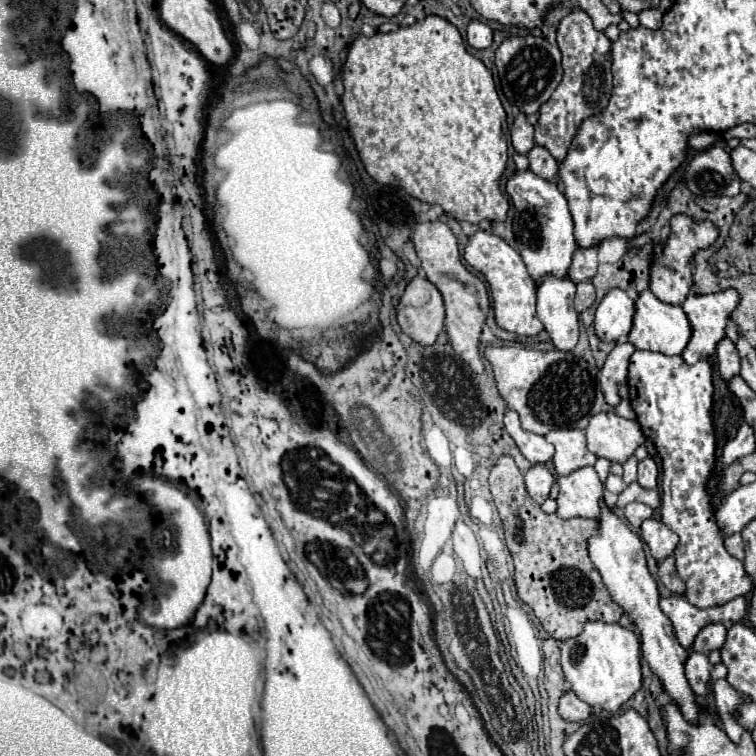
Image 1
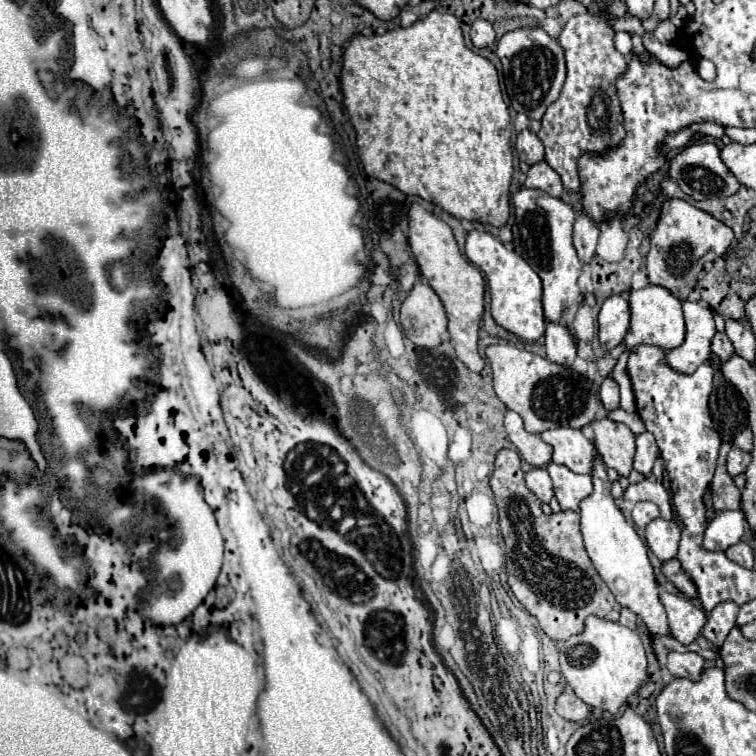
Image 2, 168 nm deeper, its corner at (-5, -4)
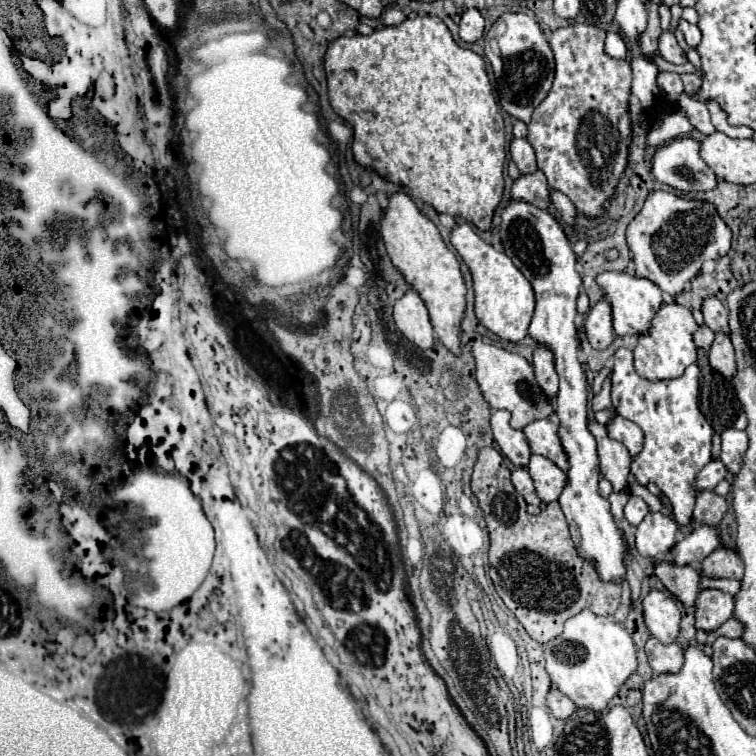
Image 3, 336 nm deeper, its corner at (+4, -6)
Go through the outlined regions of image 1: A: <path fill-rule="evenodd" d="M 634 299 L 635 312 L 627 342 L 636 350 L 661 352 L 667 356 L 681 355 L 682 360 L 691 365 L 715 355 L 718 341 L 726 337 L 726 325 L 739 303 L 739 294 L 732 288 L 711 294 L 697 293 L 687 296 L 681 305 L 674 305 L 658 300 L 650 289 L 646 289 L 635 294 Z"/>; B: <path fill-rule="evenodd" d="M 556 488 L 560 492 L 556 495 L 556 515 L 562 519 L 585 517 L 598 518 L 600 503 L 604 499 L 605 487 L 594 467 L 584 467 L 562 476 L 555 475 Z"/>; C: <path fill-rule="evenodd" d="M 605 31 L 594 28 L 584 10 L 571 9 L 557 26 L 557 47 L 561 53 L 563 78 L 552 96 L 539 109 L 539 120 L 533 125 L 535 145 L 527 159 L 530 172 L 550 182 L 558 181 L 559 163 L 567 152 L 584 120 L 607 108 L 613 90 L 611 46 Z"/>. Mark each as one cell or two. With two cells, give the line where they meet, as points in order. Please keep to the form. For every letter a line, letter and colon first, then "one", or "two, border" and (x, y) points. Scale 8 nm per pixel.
A: two, border (681, 305), (689, 322), (690, 329), (689, 339), (682, 349), (681, 355)
B: one
C: two, border (535, 145), (542, 146), (559, 162)

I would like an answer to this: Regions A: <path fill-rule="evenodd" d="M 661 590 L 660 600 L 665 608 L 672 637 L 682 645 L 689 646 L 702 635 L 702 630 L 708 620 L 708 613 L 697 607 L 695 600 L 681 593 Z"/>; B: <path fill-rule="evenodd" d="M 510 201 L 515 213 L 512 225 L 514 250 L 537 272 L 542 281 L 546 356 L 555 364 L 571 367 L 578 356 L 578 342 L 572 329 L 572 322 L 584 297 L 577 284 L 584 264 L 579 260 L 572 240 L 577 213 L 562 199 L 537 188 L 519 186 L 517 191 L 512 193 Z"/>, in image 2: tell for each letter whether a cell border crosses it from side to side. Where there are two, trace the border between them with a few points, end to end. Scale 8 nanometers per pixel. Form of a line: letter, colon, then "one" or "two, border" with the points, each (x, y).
A: one
B: two, border (546, 321), (558, 321), (566, 324), (571, 329)

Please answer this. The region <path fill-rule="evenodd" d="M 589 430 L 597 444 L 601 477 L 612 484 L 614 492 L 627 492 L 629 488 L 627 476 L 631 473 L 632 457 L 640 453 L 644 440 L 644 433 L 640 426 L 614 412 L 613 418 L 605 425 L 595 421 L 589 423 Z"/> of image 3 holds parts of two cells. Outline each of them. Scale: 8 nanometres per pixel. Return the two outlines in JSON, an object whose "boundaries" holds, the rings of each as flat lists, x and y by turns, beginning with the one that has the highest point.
{"boundaries":[[[613,413,613,418,605,424,608,436,626,446,631,457,635,457,642,450,644,433,638,424]],[[598,422,589,423,589,430,595,438,599,458,601,477,606,478,614,492,627,492,627,476,631,473,632,457,626,446,610,438,605,425]]]}

